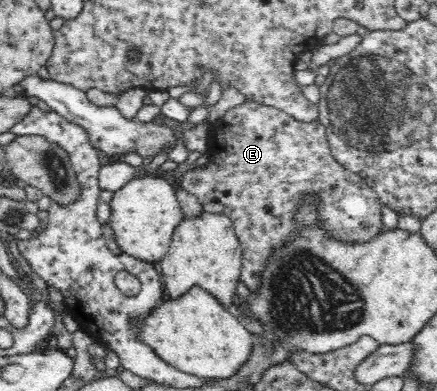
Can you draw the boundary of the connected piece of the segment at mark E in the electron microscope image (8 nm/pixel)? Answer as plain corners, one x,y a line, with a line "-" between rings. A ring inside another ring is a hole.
244,101
209,128
207,140
207,155
181,177
179,184
198,198
204,213
226,215
232,221
243,250
240,280
252,293
261,287
263,272
274,252
301,237
301,224
295,220
295,214
304,203
310,203
316,209
314,227
324,229
326,235
342,243
367,243
386,230
382,223
383,206
374,189
332,156
327,130
319,120
302,123
278,107

